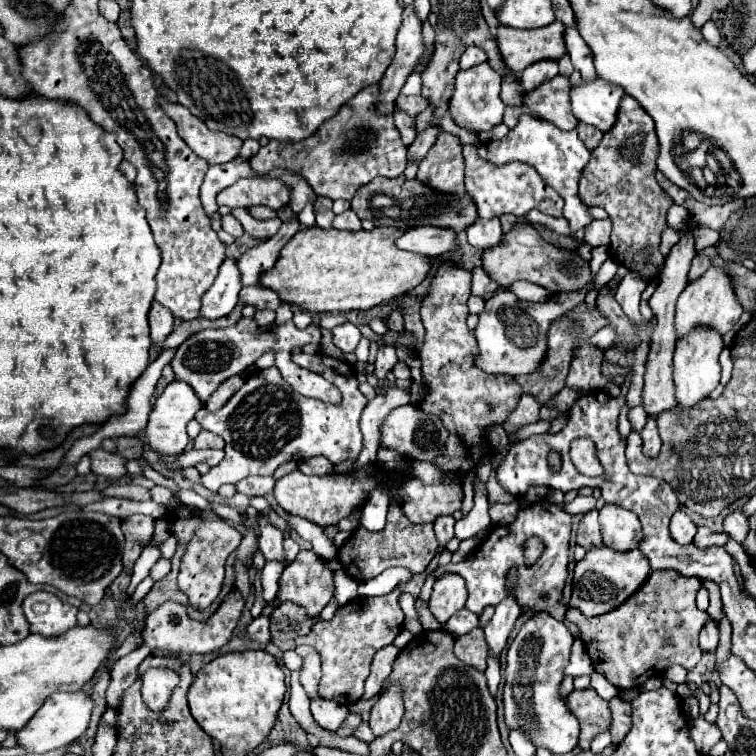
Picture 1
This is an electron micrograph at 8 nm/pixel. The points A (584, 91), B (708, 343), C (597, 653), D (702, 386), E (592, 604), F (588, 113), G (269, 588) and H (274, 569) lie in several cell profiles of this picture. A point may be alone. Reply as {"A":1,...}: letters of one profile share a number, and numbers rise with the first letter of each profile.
{"A":1,"B":2,"C":3,"D":2,"E":4,"F":1,"G":5,"H":5}

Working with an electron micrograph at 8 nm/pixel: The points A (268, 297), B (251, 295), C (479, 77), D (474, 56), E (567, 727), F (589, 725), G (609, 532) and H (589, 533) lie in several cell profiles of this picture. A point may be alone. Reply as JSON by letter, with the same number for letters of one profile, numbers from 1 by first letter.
{"A":1,"B":1,"C":2,"D":3,"E":4,"F":5,"G":6,"H":7}

